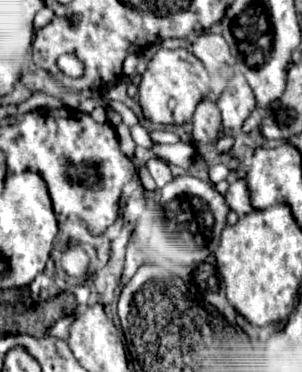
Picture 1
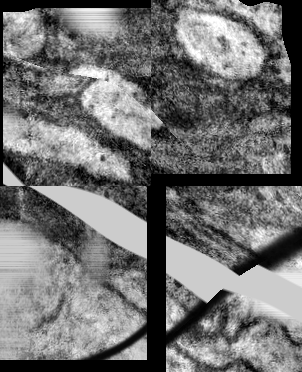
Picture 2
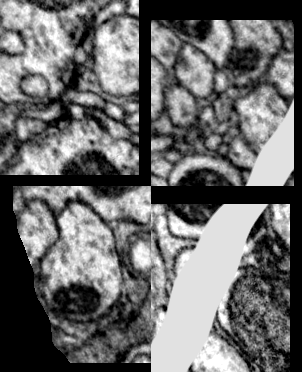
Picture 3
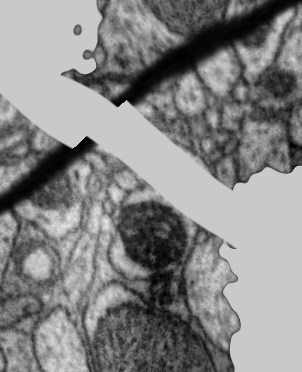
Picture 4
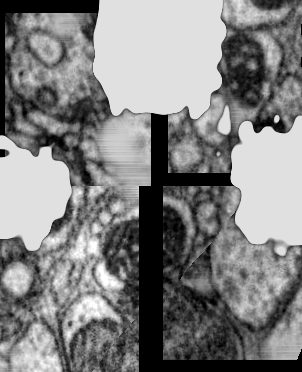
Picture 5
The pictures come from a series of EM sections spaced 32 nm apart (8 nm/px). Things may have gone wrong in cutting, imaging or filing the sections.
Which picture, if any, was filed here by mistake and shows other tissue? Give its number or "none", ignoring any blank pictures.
2

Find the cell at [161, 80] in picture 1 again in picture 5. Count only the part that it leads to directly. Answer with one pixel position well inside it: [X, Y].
[140, 133]

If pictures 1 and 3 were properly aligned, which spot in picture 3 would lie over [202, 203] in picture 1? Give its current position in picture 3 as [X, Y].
[211, 175]

